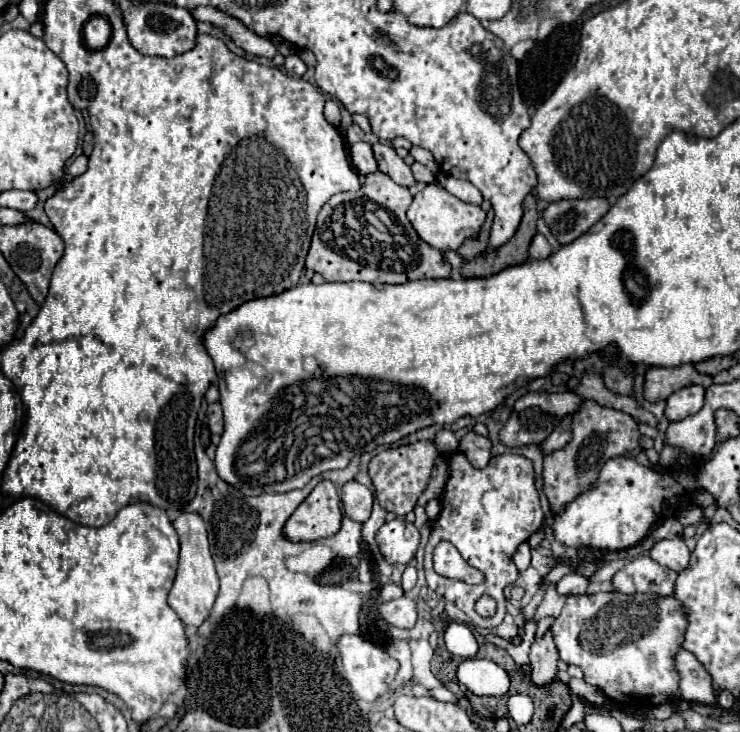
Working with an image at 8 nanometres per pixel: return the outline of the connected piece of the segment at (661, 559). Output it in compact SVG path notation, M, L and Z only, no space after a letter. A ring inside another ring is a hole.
M678 536L672 540L658 540L650 550L650 558L674 572L682 572L688 566L690 552L684 540Z

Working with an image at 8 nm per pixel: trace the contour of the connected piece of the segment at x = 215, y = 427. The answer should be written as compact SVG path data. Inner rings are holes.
M216 402L216 404L210 404L208 406L208 426L210 426L210 430L212 430L212 434L222 434L222 408L220 408L220 404Z

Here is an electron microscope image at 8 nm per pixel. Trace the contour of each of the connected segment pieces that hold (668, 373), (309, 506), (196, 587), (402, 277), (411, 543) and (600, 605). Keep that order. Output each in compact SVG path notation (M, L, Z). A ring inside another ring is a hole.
M682 364L682 366L674 366L674 368L650 368L644 376L644 398L648 402L660 402L660 400L666 400L672 392L676 392L680 388L686 388L686 386L694 386L694 384L710 388L712 378L706 376L706 374L696 372L692 364Z
M322 480L310 496L296 508L284 526L288 540L318 540L332 536L340 530L340 492L338 488Z
M182 512L174 520L174 528L180 538L180 564L178 564L174 586L168 594L168 606L180 616L184 626L198 628L210 616L210 610L212 610L216 596L218 596L218 576L214 570L214 560L208 550L206 524L200 514Z
M372 172L364 178L360 190L350 194L332 196L318 214L318 224L312 236L312 246L306 256L306 268L322 274L326 282L382 282L382 284L406 284L410 280L422 278L448 278L450 264L444 262L440 250L430 248L420 240L406 220L406 210L412 202L412 194L408 188L398 186L382 172Z
M394 518L378 530L376 542L388 564L410 564L420 542L420 532L414 524Z
M598 592L598 594L582 594L568 596L560 616L552 624L552 640L556 644L558 656L562 662L580 666L584 672L584 680L598 690L602 690L608 698L618 700L630 706L658 706L672 702L678 698L678 676L672 664L672 656L680 650L682 634L686 628L686 616L682 604L674 596L624 596L618 592Z

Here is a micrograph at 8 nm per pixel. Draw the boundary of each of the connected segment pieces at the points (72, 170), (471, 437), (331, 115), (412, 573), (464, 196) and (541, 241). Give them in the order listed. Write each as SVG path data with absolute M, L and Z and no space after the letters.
M82 154L82 156L78 156L78 158L70 164L70 168L68 168L68 176L70 176L70 178L76 178L76 176L84 174L86 168L88 168L88 158Z
M468 432L460 440L460 452L468 458L468 462L474 468L484 468L492 458L492 442L490 442L490 438Z
M328 100L326 102L326 108L324 108L324 118L332 124L332 126L340 126L340 108L334 100Z
M408 566L402 575L402 588L408 592L417 582L417 569L414 566Z
M440 174L438 176L438 182L452 194L456 196L458 200L464 200L468 204L482 204L482 194L476 186L472 186L468 180L458 180L458 178L452 178L448 174Z
M536 234L532 238L532 244L530 244L530 258L534 260L542 260L542 258L548 258L552 252L548 240L542 236L542 234Z

